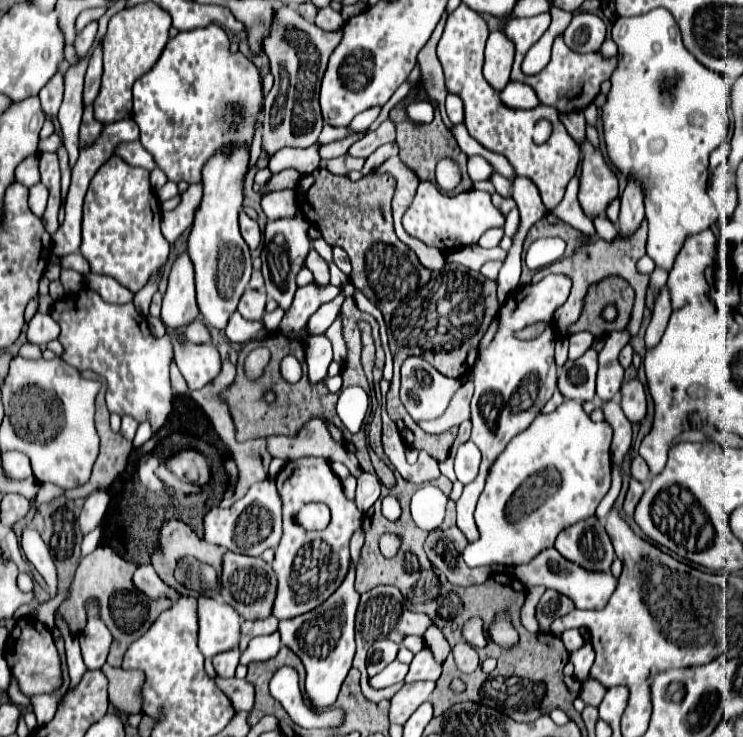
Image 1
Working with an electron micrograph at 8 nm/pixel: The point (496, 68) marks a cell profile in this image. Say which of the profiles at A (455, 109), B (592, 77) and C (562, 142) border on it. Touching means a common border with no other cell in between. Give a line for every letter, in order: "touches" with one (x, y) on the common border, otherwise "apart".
A: apart
B: touches (514, 51)
C: touches (482, 67)

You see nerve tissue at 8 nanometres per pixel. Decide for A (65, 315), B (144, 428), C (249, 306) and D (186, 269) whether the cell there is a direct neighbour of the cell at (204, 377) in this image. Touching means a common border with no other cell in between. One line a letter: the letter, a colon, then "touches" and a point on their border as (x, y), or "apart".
A: touches (171, 345)
B: apart
C: apart
D: touches (175, 329)

